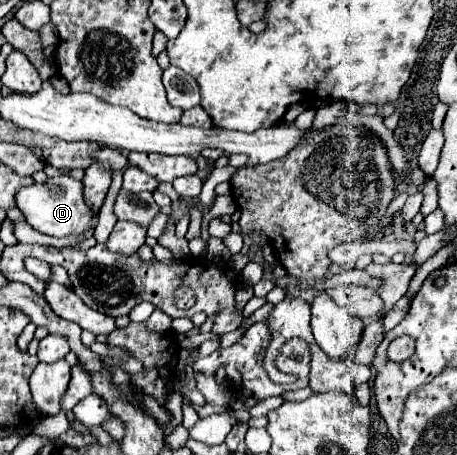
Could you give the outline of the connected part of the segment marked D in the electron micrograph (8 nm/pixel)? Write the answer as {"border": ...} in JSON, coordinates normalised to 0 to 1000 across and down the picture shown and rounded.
{"border":[[[118,387],[101,404],[70,404],[61,413],[44,413],[44,422],[35,426],[35,444],[44,466],[57,475],[57,488],[105,519],[175,519],[206,501],[210,470],[184,440],[179,400],[162,396],[158,387]]]}

